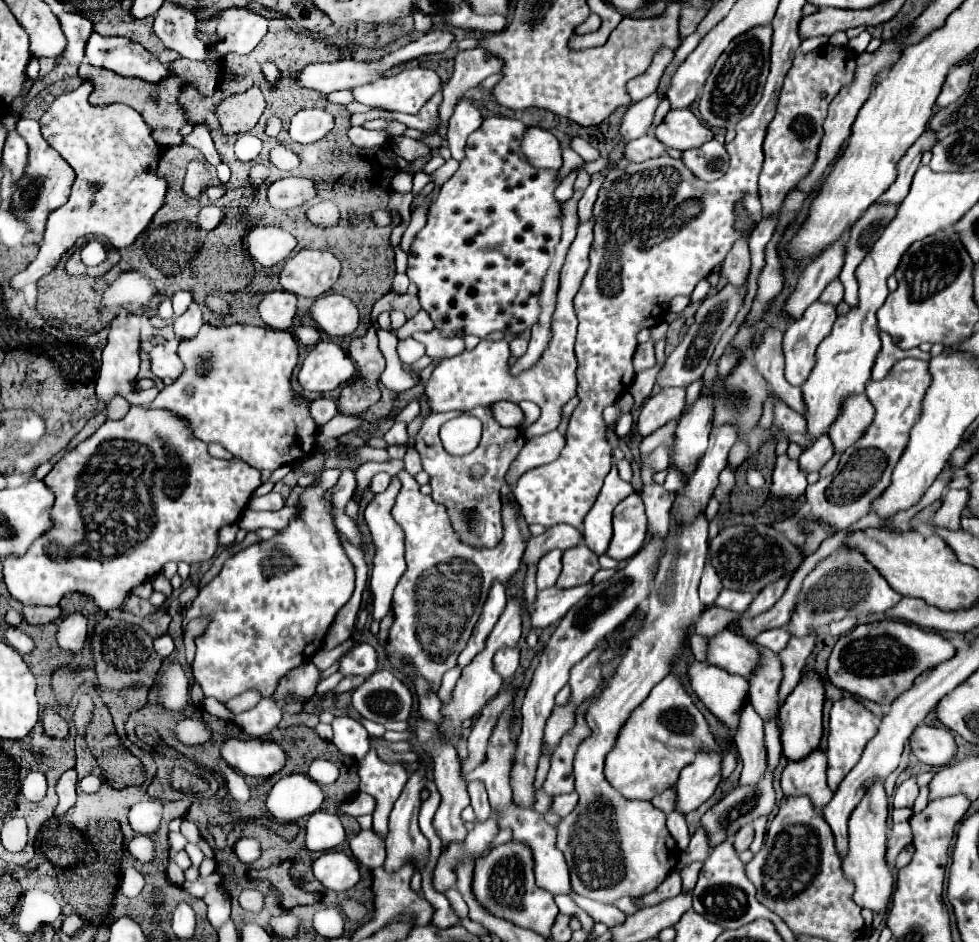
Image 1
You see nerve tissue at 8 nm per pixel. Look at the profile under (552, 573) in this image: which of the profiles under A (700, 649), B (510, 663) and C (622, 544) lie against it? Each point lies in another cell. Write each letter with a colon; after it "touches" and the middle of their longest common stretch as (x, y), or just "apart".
A: apart
B: apart
C: apart

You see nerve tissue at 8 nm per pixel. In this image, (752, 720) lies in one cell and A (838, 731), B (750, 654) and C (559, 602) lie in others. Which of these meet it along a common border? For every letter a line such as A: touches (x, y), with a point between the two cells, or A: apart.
A: apart
B: apart
C: apart

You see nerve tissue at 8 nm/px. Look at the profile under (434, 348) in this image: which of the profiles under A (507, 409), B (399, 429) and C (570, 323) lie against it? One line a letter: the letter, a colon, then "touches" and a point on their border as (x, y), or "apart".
A: apart
B: apart
C: touches (453, 356)

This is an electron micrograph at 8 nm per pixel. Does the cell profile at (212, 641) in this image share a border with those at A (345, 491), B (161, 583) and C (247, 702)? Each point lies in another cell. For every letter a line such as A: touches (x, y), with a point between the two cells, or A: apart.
A: touches (329, 489)
B: apart
C: touches (244, 692)

